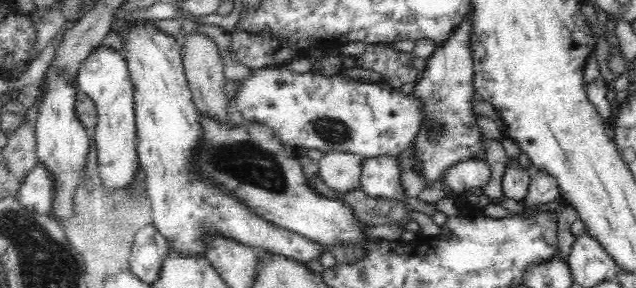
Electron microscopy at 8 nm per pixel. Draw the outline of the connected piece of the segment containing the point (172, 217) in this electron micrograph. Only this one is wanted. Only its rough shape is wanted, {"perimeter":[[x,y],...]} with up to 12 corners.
{"perimeter":[[120,33],[152,224],[206,259],[206,233],[309,262],[320,244],[194,170],[202,126],[180,41]]}

